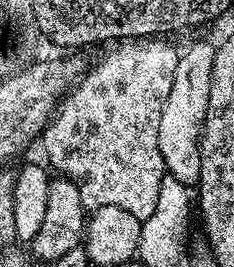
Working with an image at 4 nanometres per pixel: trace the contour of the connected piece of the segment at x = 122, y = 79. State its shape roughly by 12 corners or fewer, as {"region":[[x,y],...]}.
{"region":[[118,43],[39,144],[86,210],[151,218],[178,49]]}

